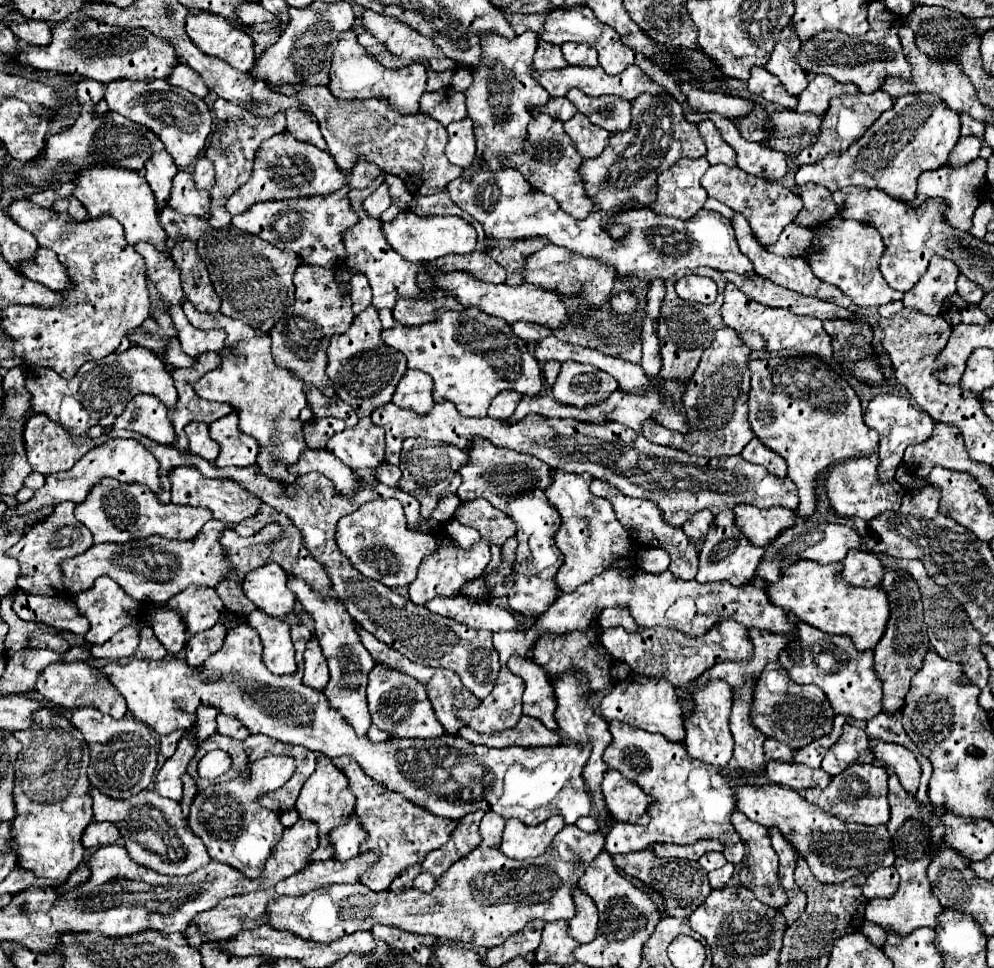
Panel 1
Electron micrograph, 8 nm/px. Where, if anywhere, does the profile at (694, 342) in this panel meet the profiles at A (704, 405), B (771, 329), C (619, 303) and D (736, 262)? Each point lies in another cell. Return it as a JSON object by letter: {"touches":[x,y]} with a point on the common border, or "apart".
{"A":{"touches":[703,352]},"B":{"touches":[721,317]},"C":"apart","D":{"touches":[714,269]}}

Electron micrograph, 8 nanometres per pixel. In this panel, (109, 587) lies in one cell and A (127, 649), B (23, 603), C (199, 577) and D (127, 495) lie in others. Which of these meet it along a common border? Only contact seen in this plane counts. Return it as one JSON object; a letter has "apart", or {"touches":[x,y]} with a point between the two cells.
{"A":{"touches":[117,632]},"B":{"touches":[81,614]},"C":{"touches":[115,583]},"D":"apart"}

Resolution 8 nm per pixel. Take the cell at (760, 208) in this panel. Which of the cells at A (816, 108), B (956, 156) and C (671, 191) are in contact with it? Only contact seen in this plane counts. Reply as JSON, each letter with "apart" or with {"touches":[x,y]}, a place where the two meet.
{"A":"apart","B":"apart","C":{"touches":[701,184]}}

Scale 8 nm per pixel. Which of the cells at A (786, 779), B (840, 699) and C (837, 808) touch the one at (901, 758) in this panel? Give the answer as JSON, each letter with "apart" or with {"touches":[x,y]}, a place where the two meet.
{"A":"apart","B":"apart","C":{"touches":[879,764]}}

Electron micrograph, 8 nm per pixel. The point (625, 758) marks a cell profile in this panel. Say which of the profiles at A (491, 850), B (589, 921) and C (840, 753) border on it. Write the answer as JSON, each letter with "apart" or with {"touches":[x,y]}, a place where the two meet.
{"A":{"touches":[604,840]},"B":"apart","C":"apart"}

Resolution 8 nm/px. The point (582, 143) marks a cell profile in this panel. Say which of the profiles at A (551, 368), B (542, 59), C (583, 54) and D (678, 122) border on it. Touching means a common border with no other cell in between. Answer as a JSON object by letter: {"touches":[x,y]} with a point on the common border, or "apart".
{"A":"apart","B":"apart","C":"apart","D":{"touches":[602,151]}}

